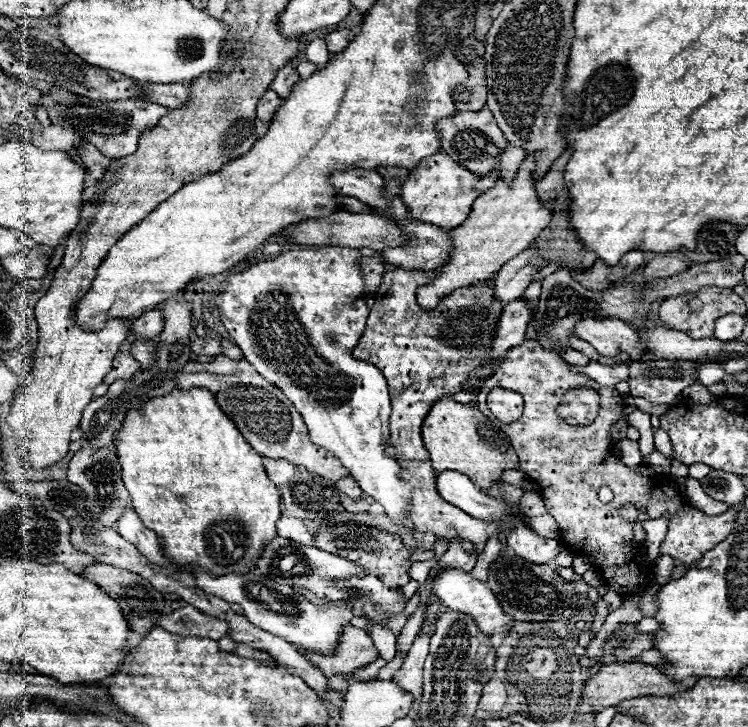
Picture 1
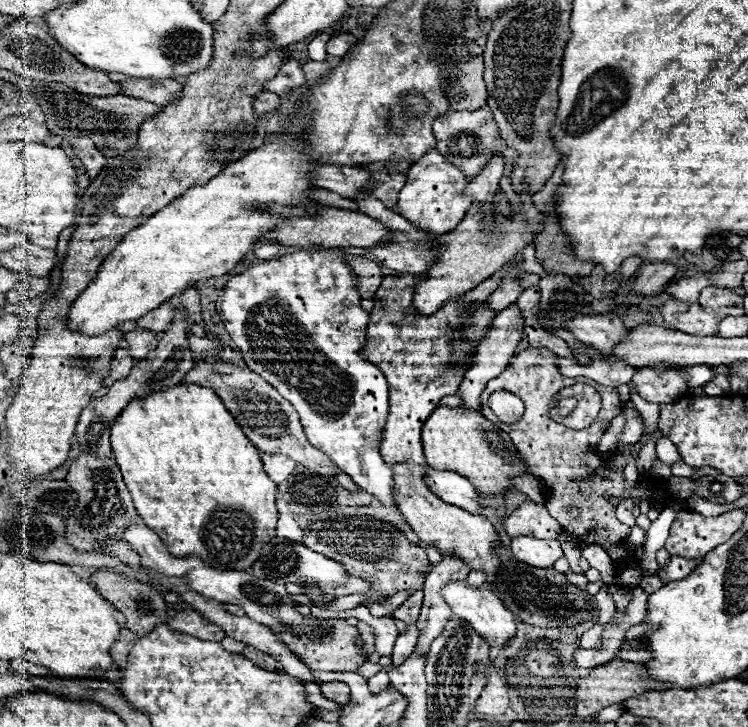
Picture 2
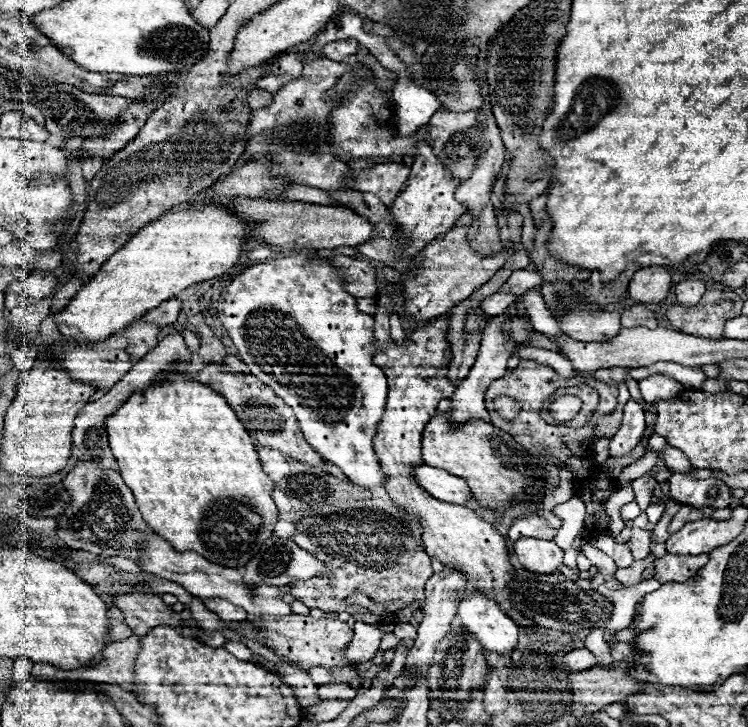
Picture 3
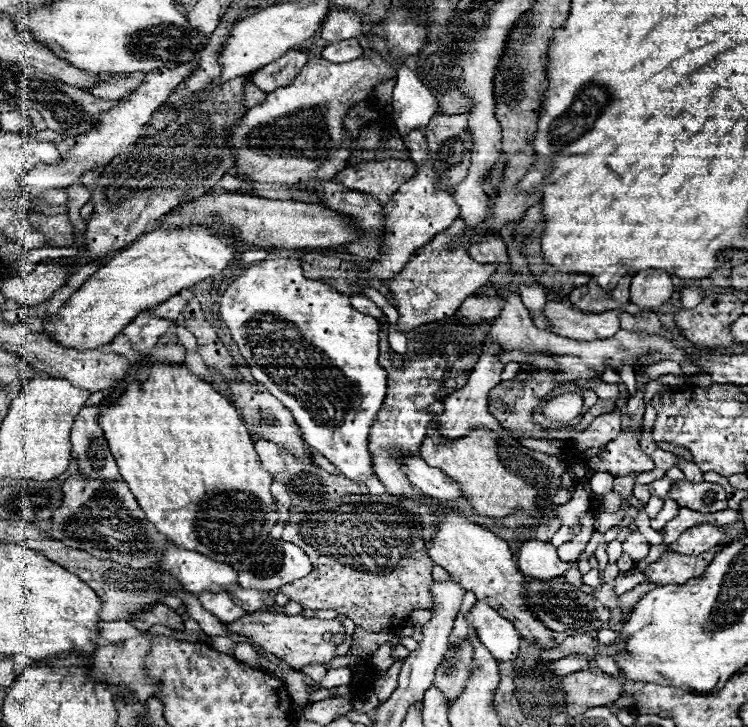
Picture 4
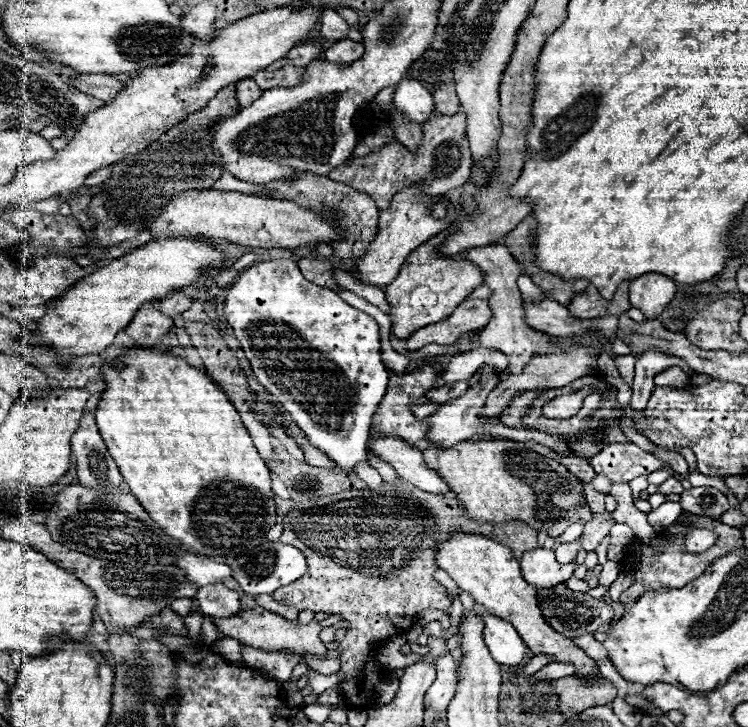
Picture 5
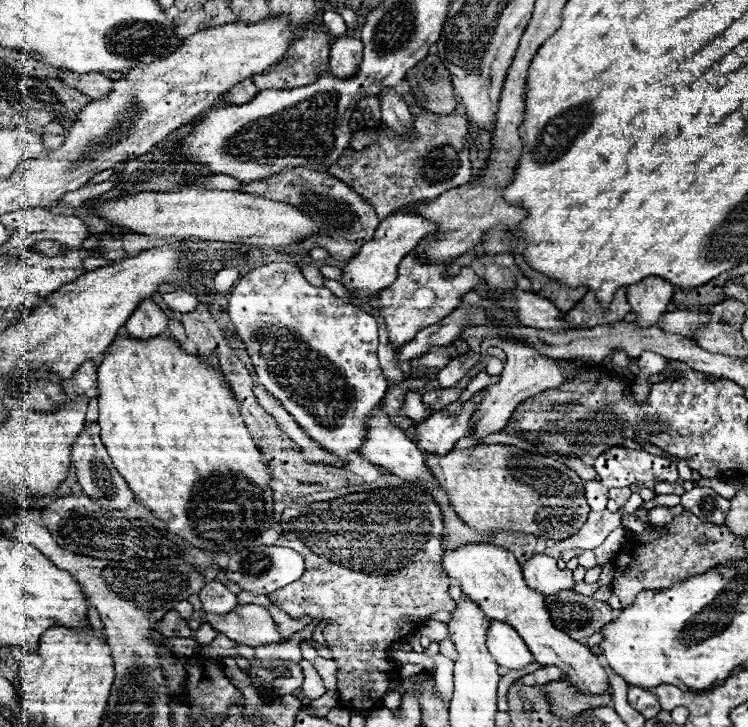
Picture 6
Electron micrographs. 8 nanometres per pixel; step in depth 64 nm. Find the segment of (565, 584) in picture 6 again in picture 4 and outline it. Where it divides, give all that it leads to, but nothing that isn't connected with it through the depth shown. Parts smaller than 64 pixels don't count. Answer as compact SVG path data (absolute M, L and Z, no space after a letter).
M524 542L518 552L518 566L524 576L536 580L560 578L572 568L572 564L558 560L556 548L546 542Z

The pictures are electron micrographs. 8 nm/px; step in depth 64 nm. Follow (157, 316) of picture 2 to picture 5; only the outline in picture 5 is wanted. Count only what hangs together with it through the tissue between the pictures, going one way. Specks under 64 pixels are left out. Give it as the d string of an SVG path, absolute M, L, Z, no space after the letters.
M172 292L168 296L164 296L160 302L158 302L158 310L162 314L168 314L168 316L176 316L176 314L182 314L186 310L190 310L192 306L192 298L186 296L184 292Z

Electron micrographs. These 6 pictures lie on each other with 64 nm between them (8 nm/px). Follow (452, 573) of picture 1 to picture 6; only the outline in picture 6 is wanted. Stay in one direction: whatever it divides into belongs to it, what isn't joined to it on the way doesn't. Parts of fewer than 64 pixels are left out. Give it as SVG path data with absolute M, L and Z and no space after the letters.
M492 620L492 626L488 630L488 650L494 656L496 664L508 670L522 670L534 662L532 652L516 634L516 630L498 620Z

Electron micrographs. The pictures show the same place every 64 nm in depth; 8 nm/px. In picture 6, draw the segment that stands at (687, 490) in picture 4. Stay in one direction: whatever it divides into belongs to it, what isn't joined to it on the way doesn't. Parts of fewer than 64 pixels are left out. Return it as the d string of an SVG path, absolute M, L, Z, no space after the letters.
M692 488L682 494L682 506L696 514L700 520L724 526L726 514L730 510L730 500L718 496L712 488Z

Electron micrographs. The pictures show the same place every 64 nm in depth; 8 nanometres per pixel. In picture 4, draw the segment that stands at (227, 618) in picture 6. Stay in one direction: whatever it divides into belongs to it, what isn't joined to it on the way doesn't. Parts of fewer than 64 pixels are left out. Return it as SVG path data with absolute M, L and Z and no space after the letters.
M256 612L244 614L236 622L226 622L226 630L246 636L252 644L264 648L270 654L276 654L280 660L290 664L292 668L302 668L308 664L326 664L334 658L336 646L322 638L324 632L342 632L344 626L338 620L318 620L318 618L302 618L302 616L284 616L280 612Z

